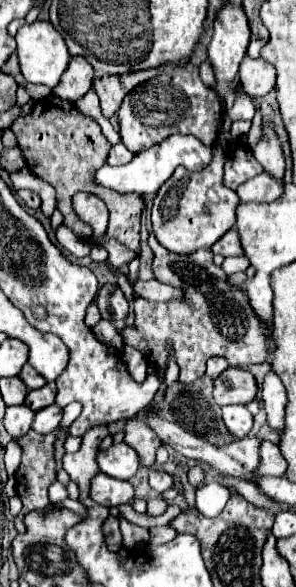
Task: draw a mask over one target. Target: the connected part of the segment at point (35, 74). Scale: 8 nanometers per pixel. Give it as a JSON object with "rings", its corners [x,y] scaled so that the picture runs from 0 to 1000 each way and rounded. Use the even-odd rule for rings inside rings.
{"rings":[[[122,34],[115,41],[81,41],[54,58],[54,75],[61,75],[54,92],[61,92],[68,119],[74,119],[81,133],[108,143],[142,143],[142,147],[182,150],[203,140],[203,129],[230,116],[230,106],[236,106],[223,72],[182,51],[182,44],[169,37],[135,37],[135,34]]]}

